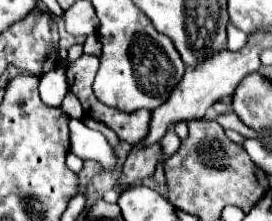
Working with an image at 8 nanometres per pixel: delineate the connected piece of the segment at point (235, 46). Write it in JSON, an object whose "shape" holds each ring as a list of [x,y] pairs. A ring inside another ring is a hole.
{"shape":[[[233,24],[227,28],[227,48],[229,50],[241,50],[241,46],[247,42],[247,34],[237,30]]]}

